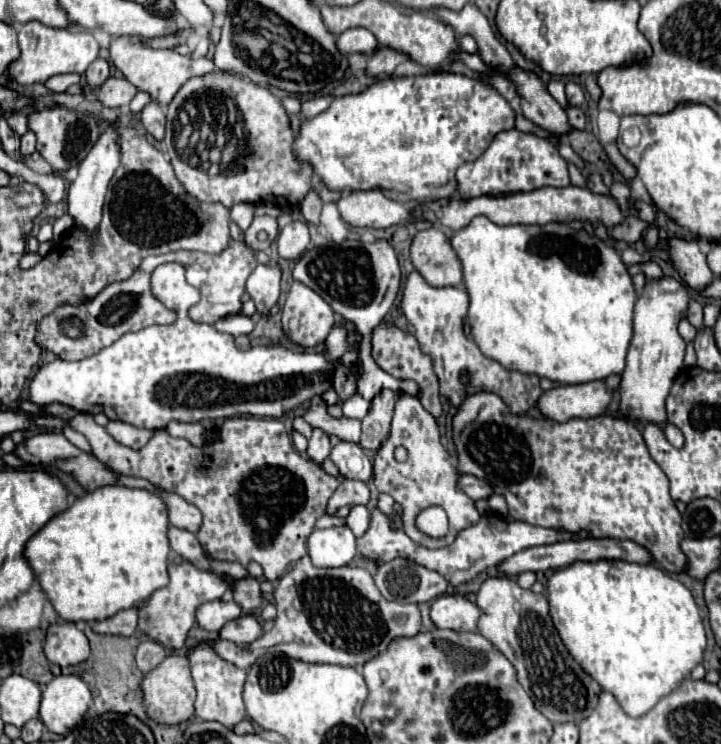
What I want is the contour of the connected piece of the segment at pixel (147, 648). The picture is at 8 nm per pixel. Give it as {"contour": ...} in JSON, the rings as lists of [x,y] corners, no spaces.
{"contour":[[[144,638],[144,640],[138,644],[136,664],[138,664],[138,668],[140,668],[144,674],[150,672],[152,668],[156,668],[164,658],[166,658],[166,648],[164,648],[160,642],[150,640],[150,638]]]}

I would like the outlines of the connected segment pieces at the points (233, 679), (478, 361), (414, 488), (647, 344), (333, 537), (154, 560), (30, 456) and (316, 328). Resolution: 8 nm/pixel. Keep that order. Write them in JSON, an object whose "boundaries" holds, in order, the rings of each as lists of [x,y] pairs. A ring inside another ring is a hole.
{"boundaries":[[[[200,642],[200,646],[188,656],[188,660],[190,660],[190,668],[192,668],[194,686],[198,692],[198,698],[194,704],[198,718],[220,722],[226,728],[234,728],[238,722],[246,720],[246,710],[244,710],[244,702],[242,702],[242,688],[246,682],[246,670],[218,658],[210,650],[208,642]]],[[[414,270],[406,278],[406,286],[404,286],[404,294],[402,294],[402,312],[408,318],[408,322],[416,328],[414,336],[416,336],[416,340],[420,344],[420,350],[426,356],[430,356],[432,362],[434,362],[434,372],[436,372],[436,376],[440,380],[440,396],[450,400],[452,406],[460,408],[462,402],[466,400],[466,396],[476,394],[476,392],[498,394],[504,400],[504,404],[510,408],[512,414],[526,414],[530,408],[536,406],[536,400],[542,394],[540,378],[536,374],[528,376],[528,374],[522,374],[522,372],[506,370],[496,360],[488,360],[480,352],[480,348],[476,346],[474,340],[466,338],[466,334],[464,334],[464,318],[466,318],[466,312],[468,312],[468,292],[466,290],[460,290],[460,288],[434,288]],[[462,374],[468,376],[466,382],[462,382]]],[[[408,394],[400,396],[396,402],[396,408],[394,408],[390,436],[380,446],[376,460],[374,460],[374,484],[376,484],[378,492],[390,494],[402,506],[404,532],[412,540],[416,540],[416,544],[420,544],[424,548],[444,548],[444,546],[452,544],[452,540],[456,538],[456,534],[460,530],[464,530],[472,524],[478,524],[480,514],[474,506],[474,500],[464,496],[464,492],[460,492],[458,480],[460,480],[460,472],[458,472],[458,468],[452,466],[448,450],[440,442],[440,430],[438,430],[436,420],[422,408],[422,404],[416,396],[408,396]],[[398,446],[406,448],[406,452],[408,452],[408,458],[404,462],[398,462],[394,458],[394,450]],[[428,506],[440,506],[446,510],[450,530],[444,538],[434,540],[416,530],[414,518],[418,516],[420,510],[424,510]]],[[[662,278],[658,282],[648,282],[644,294],[638,298],[634,308],[634,338],[630,342],[626,370],[620,380],[620,414],[626,414],[632,422],[656,424],[662,428],[664,436],[676,448],[684,445],[684,436],[676,426],[668,424],[666,418],[666,398],[668,392],[684,366],[686,342],[678,334],[678,320],[688,308],[688,292],[682,282],[676,278]]],[[[348,526],[314,530],[308,538],[308,554],[318,568],[338,568],[356,556],[356,538]]],[[[108,484],[54,516],[28,540],[24,556],[60,618],[68,622],[106,620],[168,584],[168,526],[168,510],[158,494]]],[[[40,432],[28,440],[16,444],[14,454],[28,464],[52,464],[56,460],[68,460],[80,454],[80,450],[56,432]]],[[[294,282],[282,308],[284,334],[302,348],[314,348],[322,344],[336,322],[332,308],[308,286]]]]}

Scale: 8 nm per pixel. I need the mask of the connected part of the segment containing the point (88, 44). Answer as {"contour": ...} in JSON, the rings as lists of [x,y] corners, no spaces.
{"contour":[[[40,22],[22,24],[18,30],[20,58],[10,64],[8,74],[18,84],[46,82],[54,74],[84,74],[86,68],[98,58],[98,42],[88,30],[82,28],[46,28]]]}

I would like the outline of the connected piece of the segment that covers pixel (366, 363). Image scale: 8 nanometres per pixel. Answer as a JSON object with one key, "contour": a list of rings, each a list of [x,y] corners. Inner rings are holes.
{"contour":[[[362,348],[362,376],[358,378],[358,394],[364,398],[364,400],[372,400],[380,390],[384,388],[390,388],[390,390],[398,390],[398,388],[404,388],[408,394],[418,394],[418,384],[416,382],[410,382],[410,380],[396,380],[392,378],[390,374],[386,374],[384,370],[380,370],[374,360],[370,358],[370,350],[368,348]]]}

